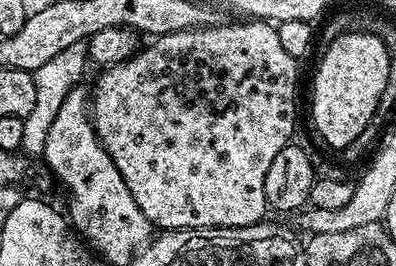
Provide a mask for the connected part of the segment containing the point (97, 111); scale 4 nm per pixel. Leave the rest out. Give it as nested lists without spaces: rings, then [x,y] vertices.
[[[237,19],[234,25],[222,23],[209,25],[206,29],[188,29],[178,33],[168,33],[156,38],[152,43],[133,54],[128,61],[110,65],[91,89],[91,120],[97,138],[103,143],[107,155],[119,167],[131,199],[139,203],[139,211],[158,230],[166,229],[234,229],[256,225],[267,213],[267,170],[283,147],[294,140],[293,128],[297,125],[297,65],[298,58],[287,53],[277,34],[276,24],[260,19]]]

